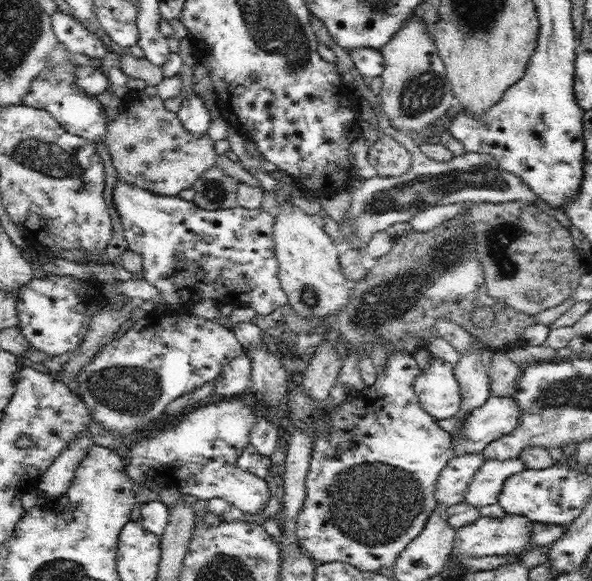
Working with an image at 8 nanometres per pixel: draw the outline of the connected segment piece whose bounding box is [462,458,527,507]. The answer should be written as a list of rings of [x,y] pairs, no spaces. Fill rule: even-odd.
[[[520,458],[516,460],[486,460],[480,464],[478,472],[472,478],[468,486],[468,493],[462,503],[468,503],[474,507],[483,507],[492,503],[498,503],[504,482],[516,472],[526,470],[524,462]]]

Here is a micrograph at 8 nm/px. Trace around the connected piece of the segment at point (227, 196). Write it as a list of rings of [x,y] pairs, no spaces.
[[[214,164],[210,170],[202,172],[200,178],[192,184],[196,191],[192,201],[204,210],[234,208],[238,206],[236,191],[239,182],[226,176],[221,168]]]

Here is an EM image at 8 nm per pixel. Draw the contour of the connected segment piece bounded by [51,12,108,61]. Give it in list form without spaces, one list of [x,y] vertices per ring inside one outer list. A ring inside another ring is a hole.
[[[56,12],[51,16],[51,25],[60,44],[85,55],[89,61],[101,60],[108,51],[101,37],[88,30],[74,15]]]

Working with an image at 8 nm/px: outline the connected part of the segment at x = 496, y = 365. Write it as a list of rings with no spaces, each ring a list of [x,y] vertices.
[[[492,350],[492,364],[487,369],[490,396],[508,397],[512,394],[516,378],[520,378],[521,364],[508,359],[501,350]]]

